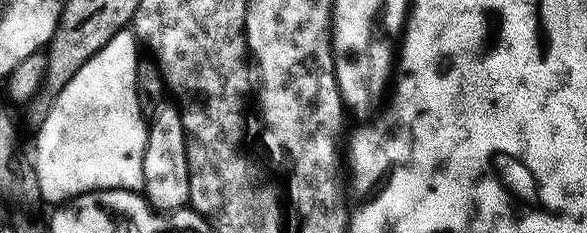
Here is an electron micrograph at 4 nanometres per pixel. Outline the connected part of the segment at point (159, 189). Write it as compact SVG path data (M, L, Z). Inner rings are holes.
M164 100L150 111L143 181L142 193L156 210L170 212L188 205L187 133L183 131L183 115L180 107L174 101Z

